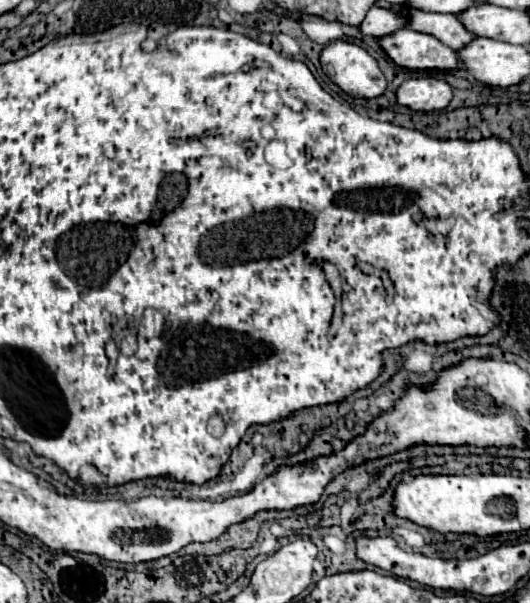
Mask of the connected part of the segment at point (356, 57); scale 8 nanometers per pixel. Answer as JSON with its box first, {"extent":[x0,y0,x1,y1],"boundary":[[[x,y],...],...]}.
{"extent":[320,41,386,97],"boundary":[[[334,41],[330,45],[326,45],[322,49],[320,55],[320,65],[324,69],[324,73],[330,77],[332,83],[336,83],[344,93],[348,93],[350,97],[378,97],[384,93],[386,89],[386,79],[376,63],[374,57],[368,55],[368,51],[364,51],[362,47],[348,43],[348,41]]]}

